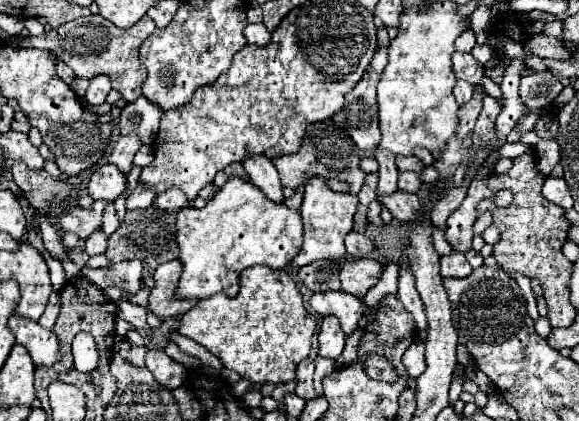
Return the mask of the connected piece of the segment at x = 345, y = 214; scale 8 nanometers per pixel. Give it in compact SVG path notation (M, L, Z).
M313 177L305 187L305 199L303 199L303 205L301 205L305 243L288 266L299 269L317 261L317 259L327 259L327 261L345 259L347 253L345 253L345 243L343 241L345 241L345 235L353 229L353 215L357 211L357 205L359 205L357 195L333 193L323 183L323 177Z

